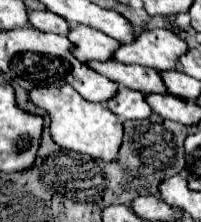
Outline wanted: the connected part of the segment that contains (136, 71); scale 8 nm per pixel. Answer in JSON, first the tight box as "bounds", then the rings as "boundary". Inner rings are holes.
{"bounds":[89,60,167,94],"boundary":[[[111,60],[111,64],[99,64],[91,62],[89,64],[93,70],[109,78],[111,82],[117,82],[119,86],[125,86],[129,90],[137,90],[143,94],[167,94],[167,86],[161,78],[161,74],[153,68],[143,68],[143,66],[127,66],[117,60]]]}

